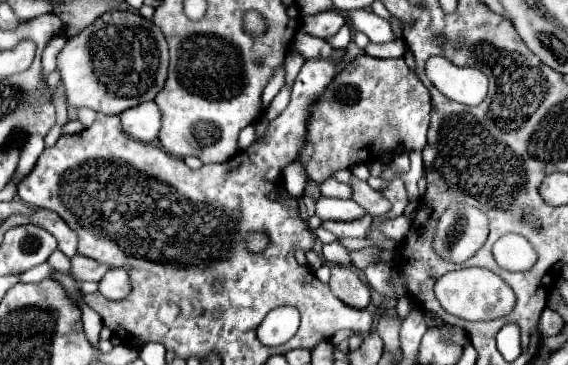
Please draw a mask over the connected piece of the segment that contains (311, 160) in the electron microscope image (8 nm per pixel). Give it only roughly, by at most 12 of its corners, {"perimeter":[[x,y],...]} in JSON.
{"perimeter":[[362,54],[314,102],[296,160],[336,170],[426,146],[430,94]]}

